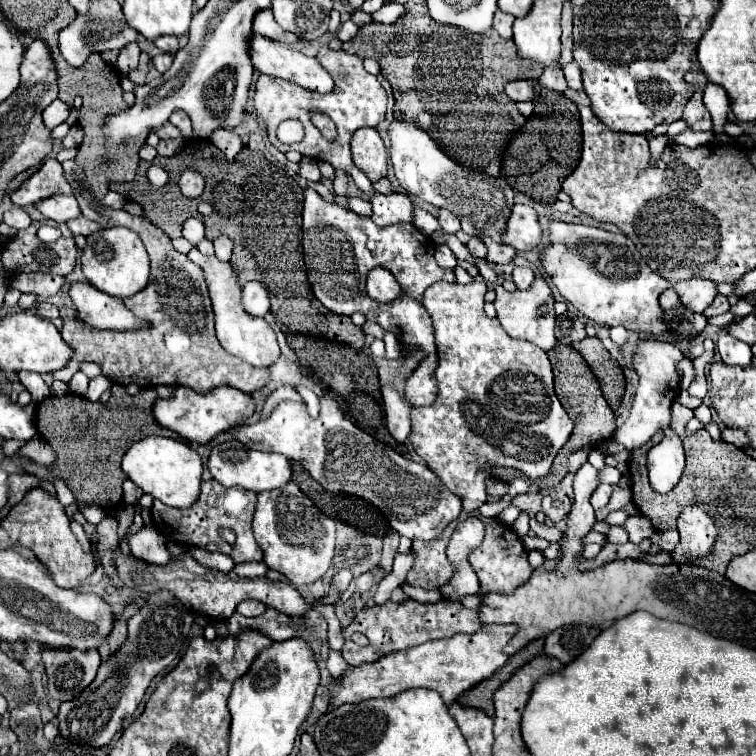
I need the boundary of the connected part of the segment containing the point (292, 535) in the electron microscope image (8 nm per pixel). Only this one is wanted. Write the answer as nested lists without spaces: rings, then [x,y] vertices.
[[[295,483],[261,493],[253,515],[253,535],[269,569],[285,575],[293,585],[311,585],[325,575],[335,555],[335,521],[323,515]]]

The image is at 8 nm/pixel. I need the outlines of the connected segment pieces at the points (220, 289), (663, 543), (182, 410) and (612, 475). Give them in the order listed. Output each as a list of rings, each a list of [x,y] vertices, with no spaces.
[[[191,249],[187,253],[187,257],[199,267],[203,267],[203,271],[205,271],[212,308],[215,311],[217,339],[219,339],[221,347],[227,353],[239,357],[241,361],[245,361],[253,367],[261,367],[261,369],[271,367],[279,359],[279,345],[277,345],[275,331],[265,323],[265,319],[249,319],[249,315],[245,315],[245,311],[241,311],[241,287],[237,285],[237,277],[233,275],[231,263],[221,262],[217,257],[205,259],[199,249]]]
[[[673,529],[673,531],[665,531],[665,533],[655,533],[653,535],[653,543],[661,547],[661,551],[671,551],[675,545],[677,545],[677,539],[679,539],[679,533]]]
[[[227,385],[213,389],[209,395],[197,395],[187,387],[177,387],[171,399],[157,399],[153,403],[153,417],[161,427],[177,433],[187,443],[197,445],[207,445],[213,437],[241,425],[247,417],[253,415],[253,411],[255,411],[253,397]]]
[[[605,465],[605,467],[599,471],[599,479],[601,479],[601,483],[617,483],[621,477],[623,477],[623,475],[621,475],[621,471],[619,471],[617,467],[609,467],[609,465]]]

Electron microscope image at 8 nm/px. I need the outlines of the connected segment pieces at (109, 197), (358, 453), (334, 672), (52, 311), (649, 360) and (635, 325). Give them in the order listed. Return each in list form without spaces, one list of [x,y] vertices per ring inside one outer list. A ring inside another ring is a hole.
[[[109,191],[105,197],[103,197],[103,207],[111,207],[111,209],[123,209],[123,205],[125,205],[125,199],[119,195],[119,193],[113,193],[113,191]]]
[[[323,393],[319,397],[321,401],[321,411],[317,415],[317,419],[313,419],[307,413],[305,403],[297,403],[297,401],[283,401],[279,403],[273,413],[267,419],[261,419],[257,423],[251,425],[243,425],[235,429],[235,437],[245,443],[251,449],[261,449],[261,451],[271,451],[271,453],[281,453],[287,459],[293,459],[297,463],[301,463],[309,475],[325,489],[331,493],[347,493],[347,495],[355,495],[359,499],[369,501],[371,505],[375,505],[391,523],[391,529],[397,531],[399,535],[415,541],[431,541],[437,535],[443,533],[443,529],[455,521],[461,513],[461,499],[457,495],[453,495],[441,481],[439,477],[425,465],[419,465],[415,461],[405,459],[403,455],[399,455],[397,451],[393,451],[391,447],[375,441],[375,437],[371,437],[369,433],[361,431],[357,425],[351,423],[351,419],[347,419],[345,409],[339,405],[337,399],[333,399],[329,393]]]
[[[329,651],[327,667],[329,667],[329,672],[333,678],[339,678],[343,675],[343,673],[345,673],[345,669],[347,669],[349,665],[342,657],[342,653],[337,653],[337,651]]]
[[[47,301],[37,303],[37,313],[39,313],[41,317],[45,317],[45,319],[57,319],[57,317],[59,317],[59,309],[57,309],[55,305],[47,303]]]
[[[639,339],[637,347],[631,355],[631,365],[639,375],[637,393],[633,397],[631,413],[627,421],[615,429],[613,441],[623,445],[625,449],[639,449],[643,447],[655,433],[667,431],[671,425],[671,405],[679,395],[679,371],[677,371],[677,347],[657,339]]]
[[[553,221],[551,245],[541,253],[541,261],[559,293],[569,303],[573,303],[585,317],[593,319],[599,325],[623,325],[625,329],[651,337],[662,335],[668,330],[664,324],[666,313],[659,307],[659,295],[665,289],[673,289],[681,297],[681,301],[695,313],[703,313],[719,295],[717,283],[709,279],[693,277],[687,281],[669,283],[647,267],[647,263],[641,259],[637,247],[627,235],[609,233],[597,227]],[[587,243],[595,243],[599,249],[589,259],[583,255],[583,247]]]

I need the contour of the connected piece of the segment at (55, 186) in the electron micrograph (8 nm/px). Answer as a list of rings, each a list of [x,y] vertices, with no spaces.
[[[45,159],[41,169],[11,195],[11,201],[15,205],[33,205],[53,195],[75,195],[75,191],[65,179],[61,163],[57,159]]]

